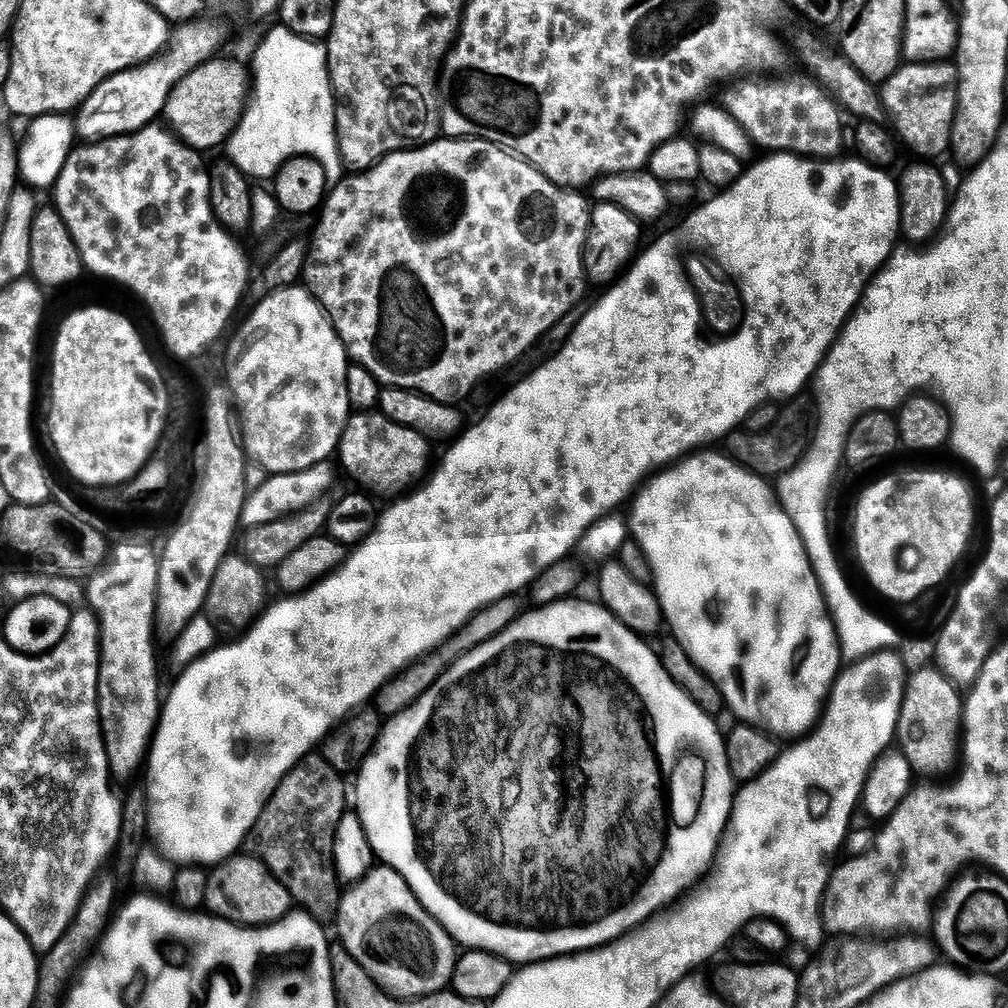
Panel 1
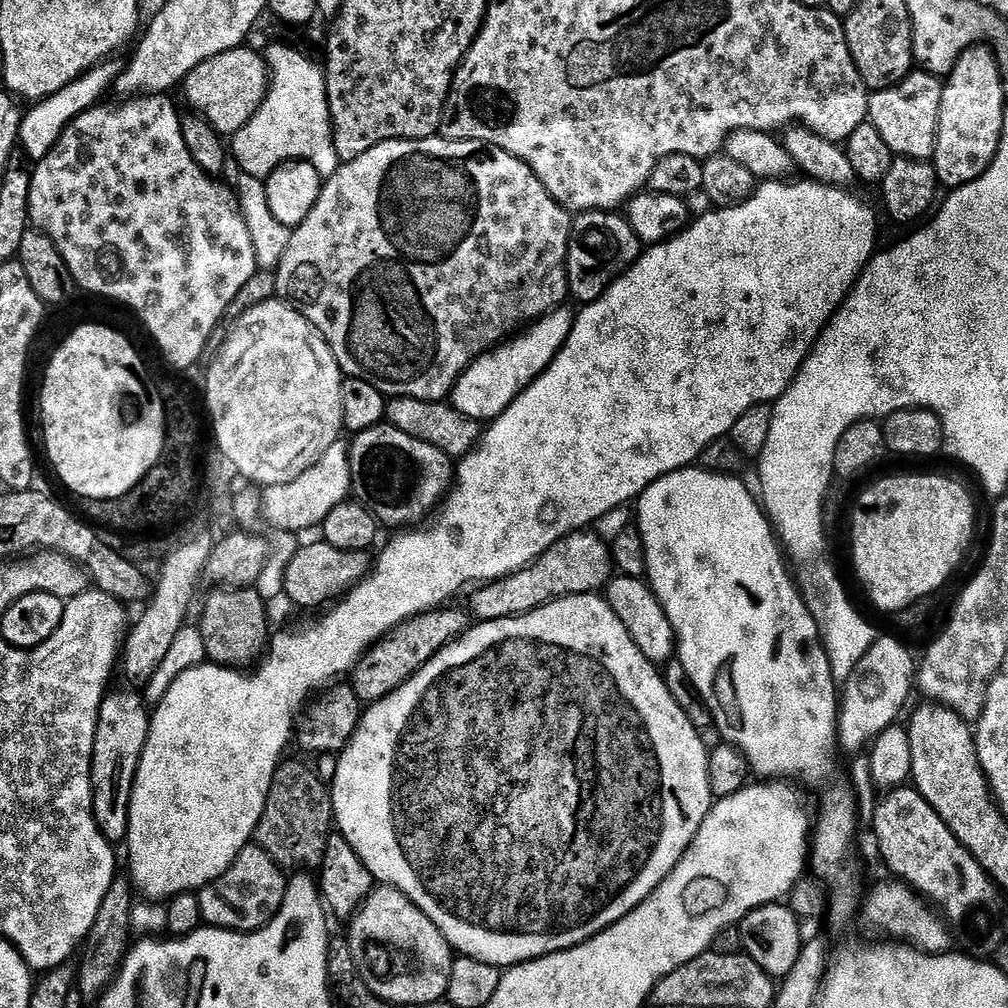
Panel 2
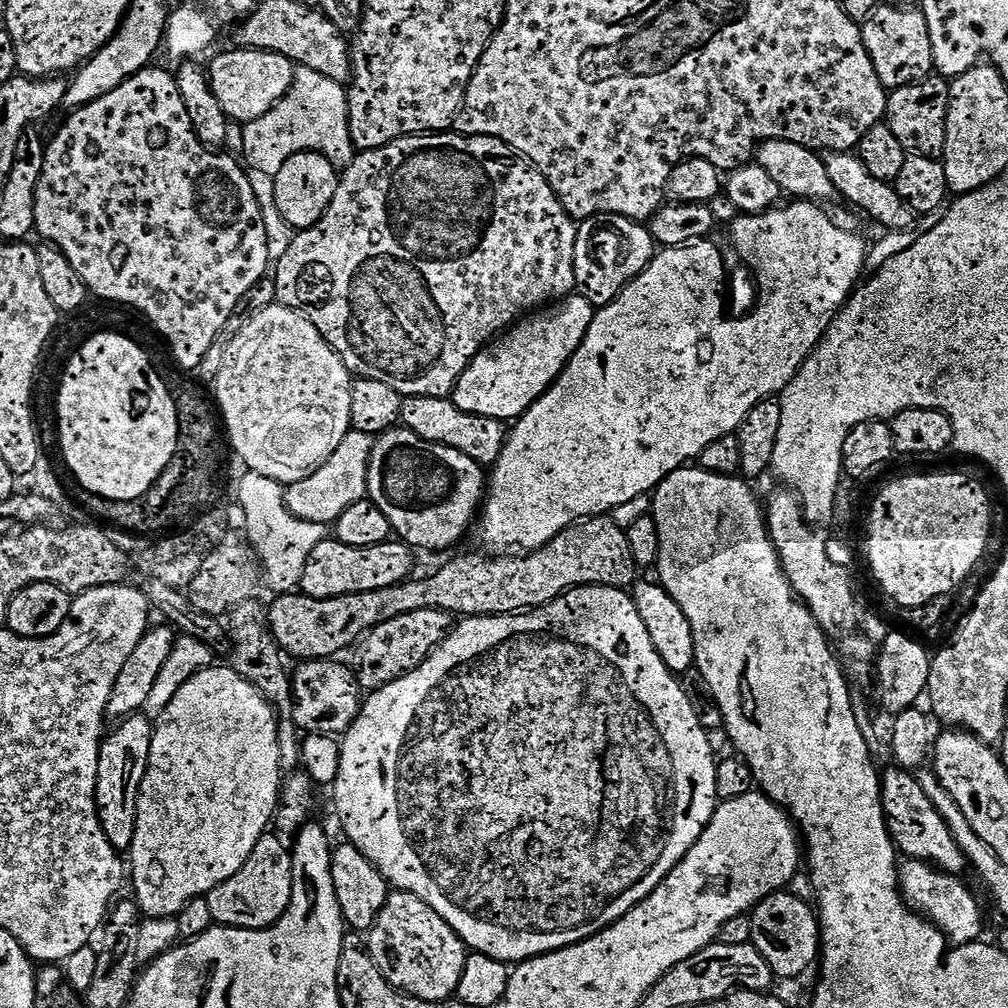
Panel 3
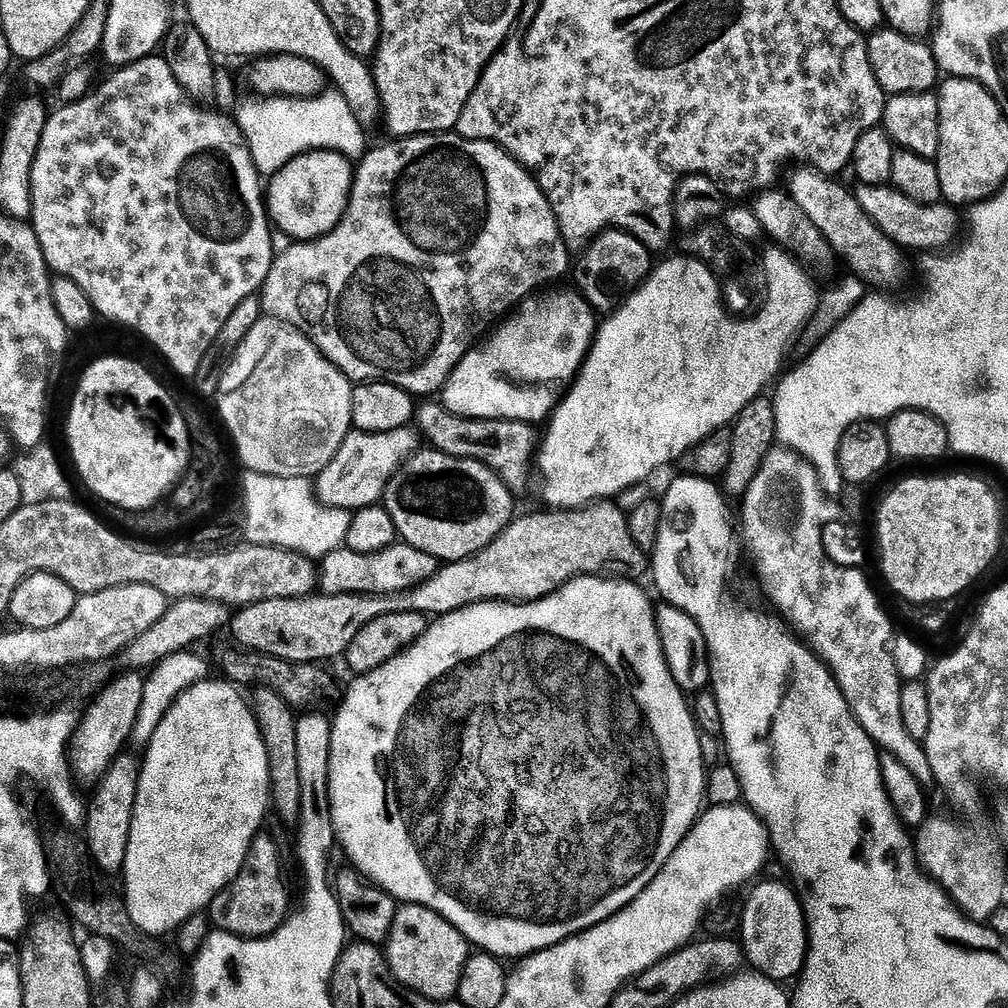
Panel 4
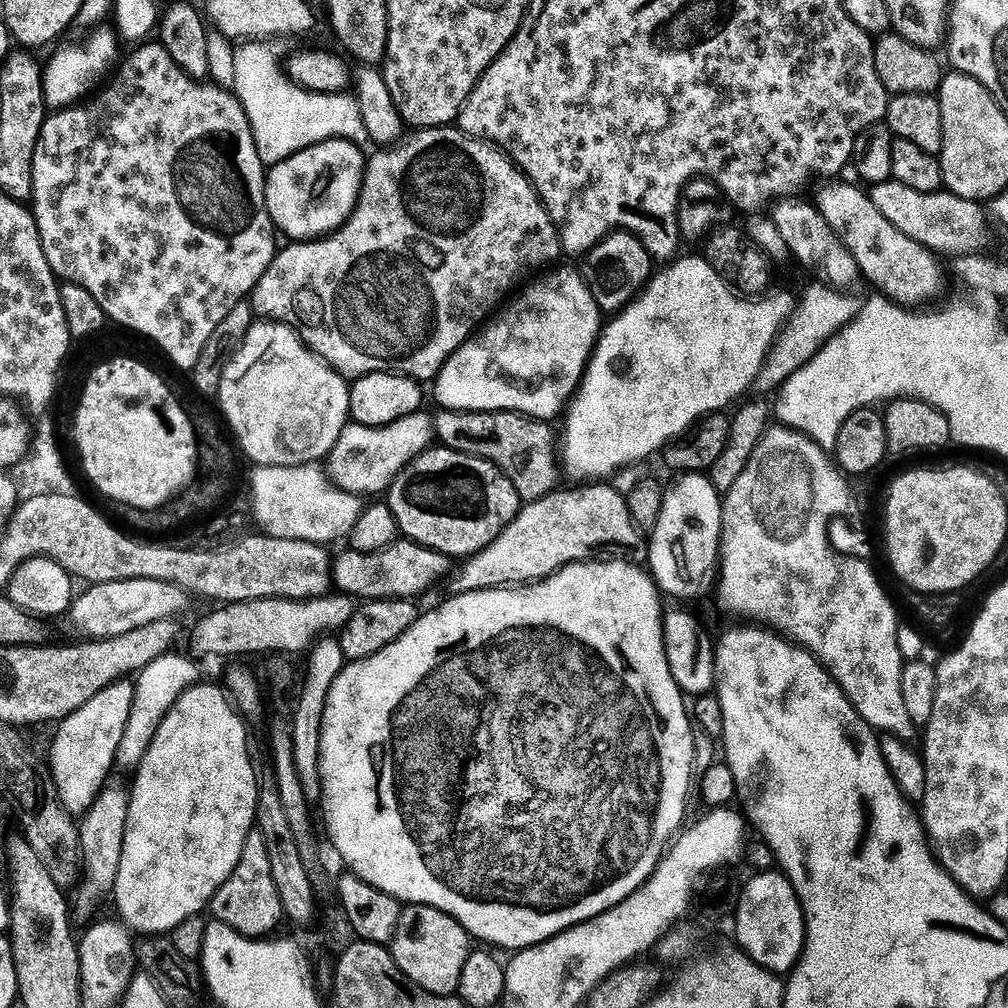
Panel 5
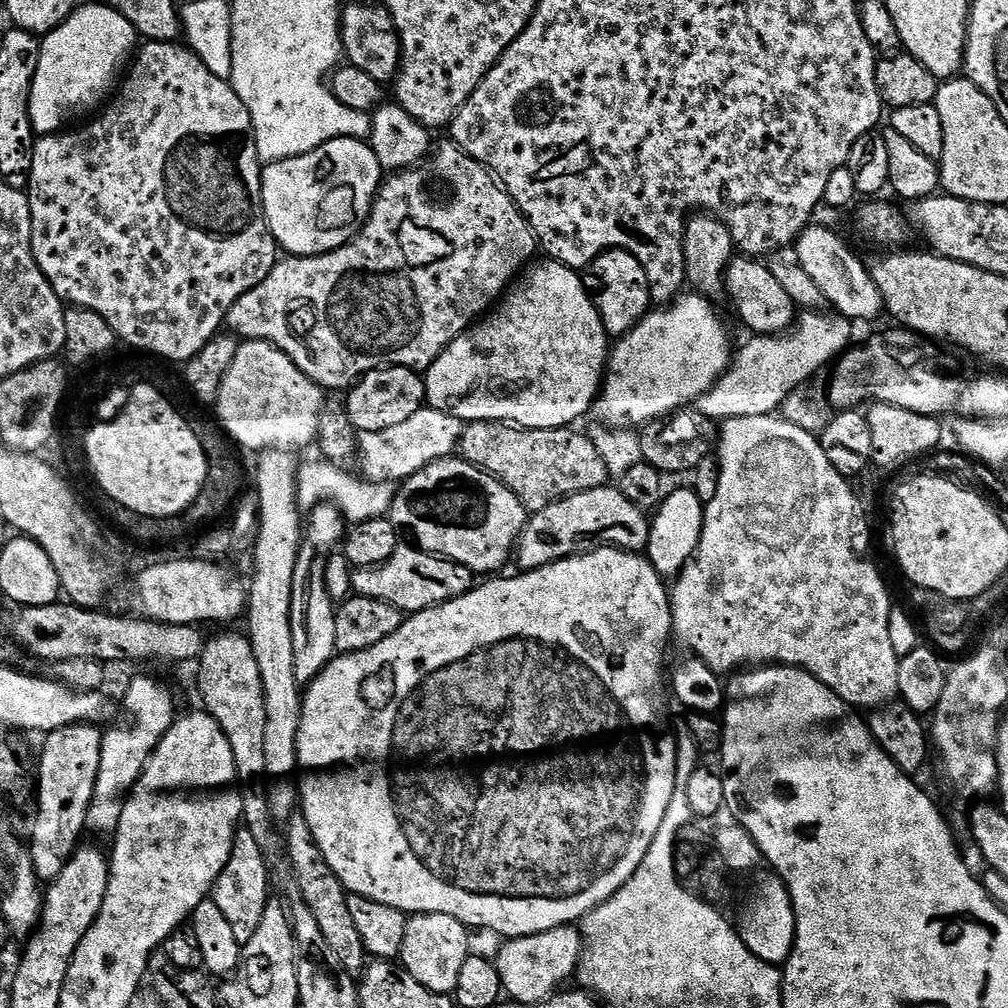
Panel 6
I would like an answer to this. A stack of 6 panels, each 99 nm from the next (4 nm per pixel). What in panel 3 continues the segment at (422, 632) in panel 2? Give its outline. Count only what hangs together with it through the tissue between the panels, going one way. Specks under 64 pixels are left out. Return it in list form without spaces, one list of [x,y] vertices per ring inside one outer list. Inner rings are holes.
[[[427,608],[426,610],[414,610],[410,614],[402,614],[398,618],[390,618],[378,627],[370,629],[363,639],[355,645],[356,657],[350,660],[360,687],[364,690],[375,690],[397,680],[408,672],[413,672],[448,637],[448,633],[452,631],[453,627],[453,613],[443,612],[437,608]]]

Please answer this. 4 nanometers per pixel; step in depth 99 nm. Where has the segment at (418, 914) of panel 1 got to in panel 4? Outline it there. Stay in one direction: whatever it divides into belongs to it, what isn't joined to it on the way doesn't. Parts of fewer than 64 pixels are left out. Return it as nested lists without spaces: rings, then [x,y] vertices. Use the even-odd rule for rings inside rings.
[[[401,903],[386,941],[386,955],[388,968],[399,984],[431,1000],[450,1000],[460,991],[470,945],[450,921],[434,910],[421,904]]]

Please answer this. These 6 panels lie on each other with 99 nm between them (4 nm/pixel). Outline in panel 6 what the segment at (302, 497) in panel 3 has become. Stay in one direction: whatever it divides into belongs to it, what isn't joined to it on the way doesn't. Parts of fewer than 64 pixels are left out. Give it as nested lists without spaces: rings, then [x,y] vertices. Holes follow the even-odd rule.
[[[421,406],[406,422],[386,430],[365,432],[358,440],[358,460],[369,481],[403,482],[435,460],[447,460],[460,447],[461,421],[431,406]]]

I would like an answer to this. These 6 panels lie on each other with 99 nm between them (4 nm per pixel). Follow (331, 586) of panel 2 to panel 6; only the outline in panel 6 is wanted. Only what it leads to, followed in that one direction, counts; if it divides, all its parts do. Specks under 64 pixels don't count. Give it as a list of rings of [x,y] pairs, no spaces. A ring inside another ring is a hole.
[[[401,543],[397,546],[394,554],[384,564],[374,568],[355,569],[352,573],[353,593],[390,602],[390,606],[402,613],[415,614],[446,604],[449,600],[456,600],[472,591],[474,573],[471,568],[409,544]]]

